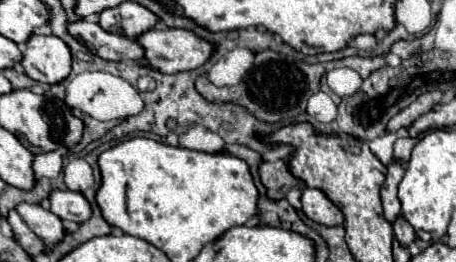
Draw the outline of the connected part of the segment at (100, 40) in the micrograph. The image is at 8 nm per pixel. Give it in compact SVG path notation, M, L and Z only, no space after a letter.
M81 19L77 23L69 23L71 35L79 39L83 45L87 45L95 55L107 61L119 61L119 59L129 59L129 61L143 61L145 51L139 45L137 39L131 39L127 35L115 35L105 29L101 29L97 23L91 23L87 19Z

